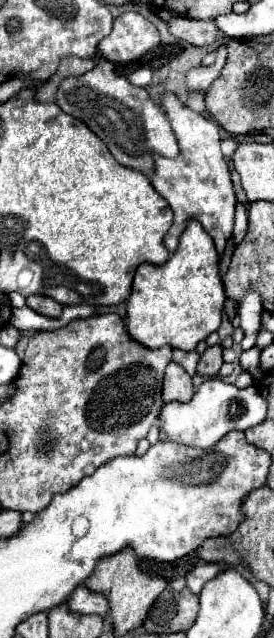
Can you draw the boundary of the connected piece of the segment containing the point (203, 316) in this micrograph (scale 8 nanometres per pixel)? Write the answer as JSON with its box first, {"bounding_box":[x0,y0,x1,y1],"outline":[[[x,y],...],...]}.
{"bounding_box":[126,222,224,350],"outline":[[[186,222],[178,250],[162,266],[140,264],[134,276],[132,294],[126,300],[128,308],[128,332],[134,340],[148,348],[172,346],[180,350],[194,350],[200,340],[218,330],[222,308],[224,308],[224,288],[220,278],[220,256],[210,234],[204,232],[200,222]]]}

